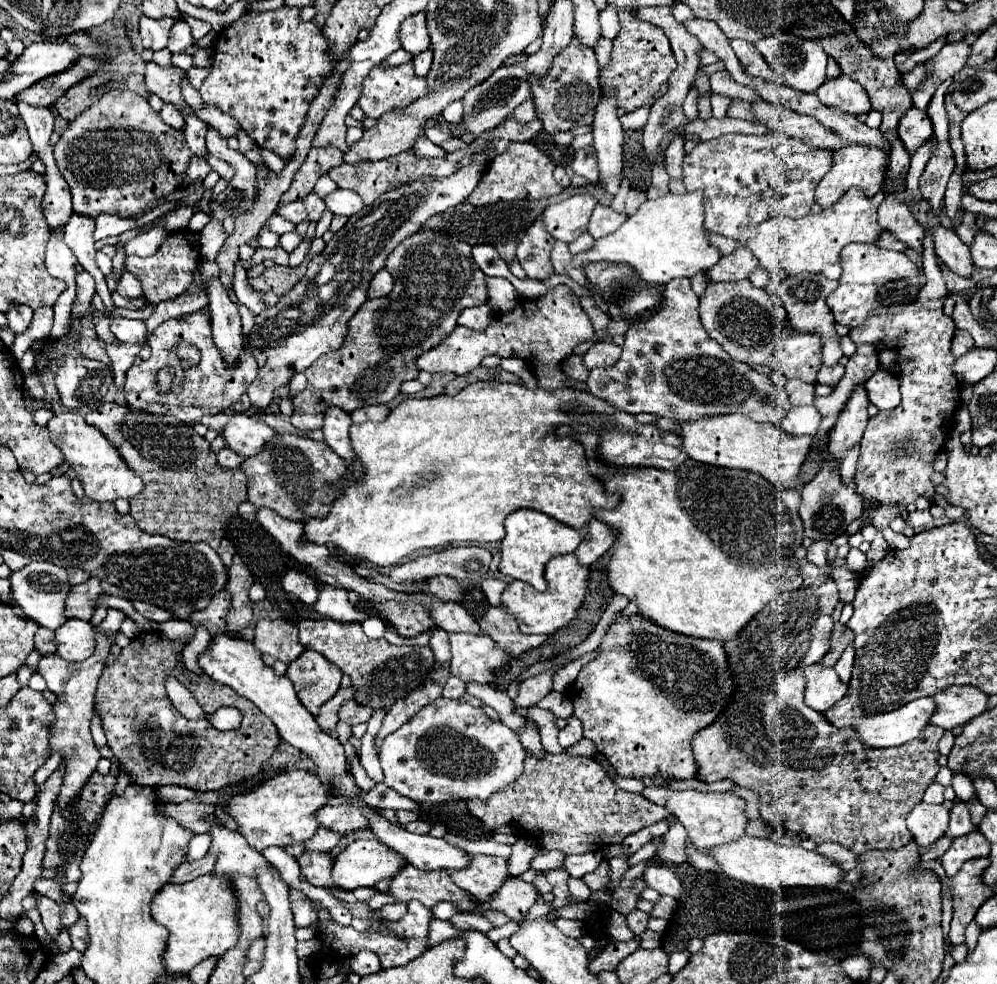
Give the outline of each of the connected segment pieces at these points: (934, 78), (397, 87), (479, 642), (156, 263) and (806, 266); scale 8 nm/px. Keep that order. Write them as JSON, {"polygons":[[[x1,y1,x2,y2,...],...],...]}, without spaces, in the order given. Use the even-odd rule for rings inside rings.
{"polygons":[[[955,42,955,44,945,44,935,58,929,58,925,62,925,78,921,80,921,86,917,90,911,90,913,106,919,108,921,112,927,112,929,102,935,94,935,90,953,74,957,74,969,56,969,46,965,42]],[[413,62,401,66,373,66,363,82,359,106,367,118,379,118,391,108,403,108,429,94,425,78,415,74]],[[449,634,451,642,451,674,463,682,491,684,493,672,509,662,503,650,485,634]],[[179,230,179,232,171,232,153,256,149,258,129,256,129,272,141,282,147,304,155,306,157,302,173,300,189,290,189,286,193,284,195,268,201,262,201,242,199,240,201,240,201,232]],[[853,188,843,194,839,202,821,210,819,214,807,214,803,218,771,218,757,226,757,234,739,246,749,246,753,256,759,260,761,270,775,274,781,268,787,276,801,272,819,272,829,280,841,276,839,254,851,242,875,242,883,230,877,224,877,206,881,198,867,198,861,190]]]}

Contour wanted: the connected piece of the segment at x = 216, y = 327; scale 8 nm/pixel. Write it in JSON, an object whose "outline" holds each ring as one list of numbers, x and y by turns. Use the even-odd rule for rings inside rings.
{"outline":[[215,278,209,286,209,312,211,312,211,332,217,350,221,350,227,368,237,366,237,358,243,352,241,338,241,316,237,306,229,300,229,294]]}

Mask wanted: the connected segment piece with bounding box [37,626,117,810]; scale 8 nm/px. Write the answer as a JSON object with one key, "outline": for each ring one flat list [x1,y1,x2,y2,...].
{"outline":[[98,626,95,633,97,638,96,648,89,660,85,660,85,662,68,662,63,658,59,658,57,654,49,654,49,656,43,656,39,660,39,668,37,668,37,672,47,682,47,690,51,690,57,696,57,702,53,704,55,720,49,726,49,750,51,750,51,754,59,752,61,760,63,760,63,766,65,766,61,792,59,792,59,796,55,800,55,806,61,808,61,810,71,806,81,796,81,790,83,790,85,782,91,778,91,774,95,772,97,762,101,758,101,754,95,748,95,742,91,738,89,724,91,724,93,710,95,710,93,696,95,696,97,680,99,680,99,676,101,676,101,672,105,668,105,660,109,656,111,646,115,644,117,632,107,636]]}

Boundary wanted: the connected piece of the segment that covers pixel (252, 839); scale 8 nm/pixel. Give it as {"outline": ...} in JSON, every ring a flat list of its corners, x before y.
{"outline":[[293,770,293,772,283,772,277,778,265,780,259,786,251,788,249,792,235,794,229,804,227,804,227,814,239,824,239,832,245,834,247,842,263,852,269,846,291,846,305,842,311,838,319,822,315,820,315,810,327,804,327,796,331,796,333,790,329,784,321,782,317,774,305,772,305,770]]}

